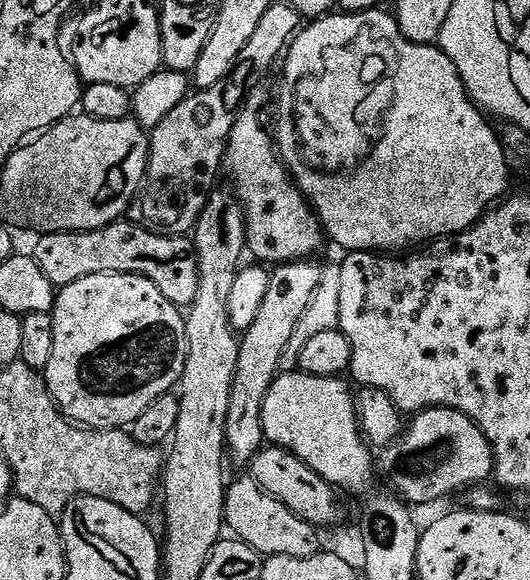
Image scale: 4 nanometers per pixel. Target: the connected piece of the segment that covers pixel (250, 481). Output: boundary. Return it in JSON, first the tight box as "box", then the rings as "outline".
{"box":[226,476,320,558],"outline":[[[252,476],[238,478],[226,488],[226,520],[228,527],[237,541],[248,544],[256,553],[263,556],[296,556],[311,558],[320,552],[318,546],[319,527],[308,524],[296,516],[280,500],[276,500]]]}

